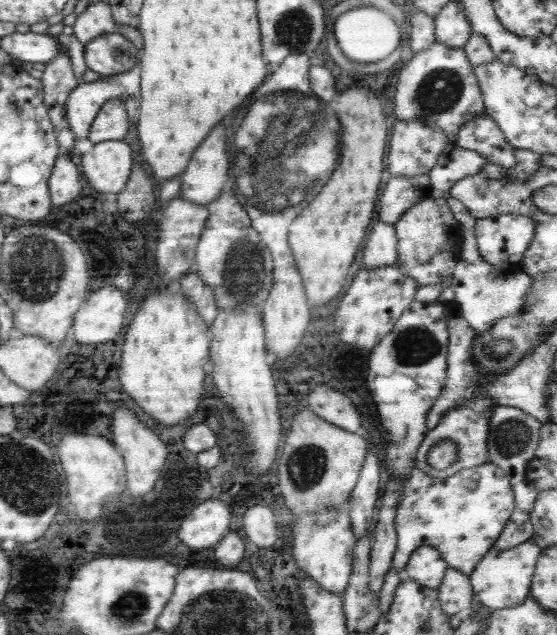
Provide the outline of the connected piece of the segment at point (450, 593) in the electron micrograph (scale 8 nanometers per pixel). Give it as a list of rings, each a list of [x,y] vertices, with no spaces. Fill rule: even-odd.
[[[452,567],[447,568],[438,594],[442,610],[449,617],[470,611],[476,600],[469,576]]]

